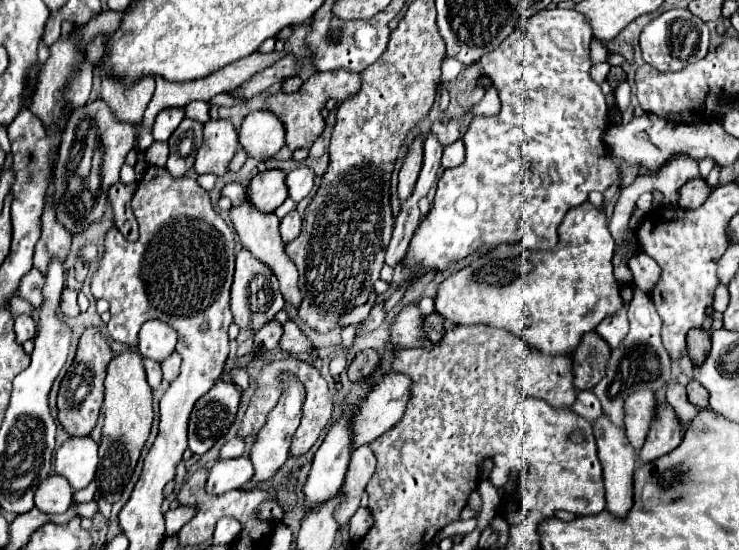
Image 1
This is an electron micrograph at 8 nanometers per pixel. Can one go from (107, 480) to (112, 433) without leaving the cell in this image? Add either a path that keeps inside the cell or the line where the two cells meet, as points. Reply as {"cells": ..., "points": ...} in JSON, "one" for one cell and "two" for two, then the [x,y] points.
{"cells":"one","points":[[114,457]]}

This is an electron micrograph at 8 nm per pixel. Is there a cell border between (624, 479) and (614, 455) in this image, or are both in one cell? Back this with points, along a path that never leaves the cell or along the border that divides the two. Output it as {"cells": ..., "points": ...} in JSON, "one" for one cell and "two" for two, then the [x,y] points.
{"cells":"one","points":[[621,467]]}

